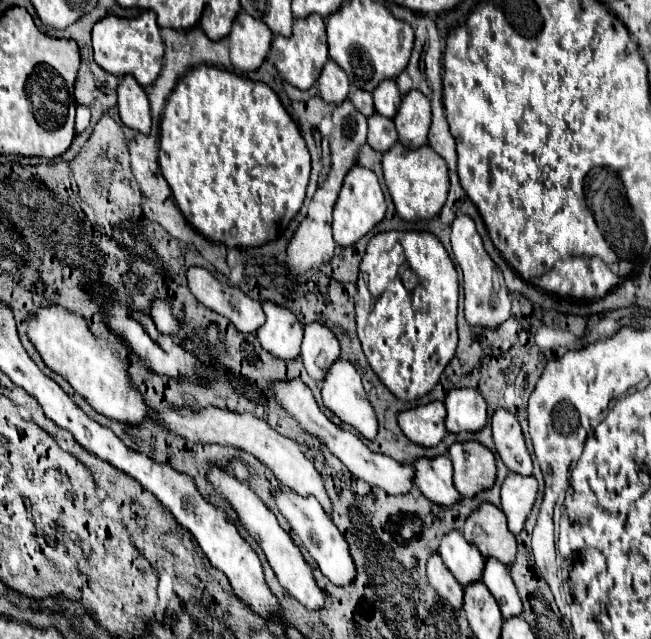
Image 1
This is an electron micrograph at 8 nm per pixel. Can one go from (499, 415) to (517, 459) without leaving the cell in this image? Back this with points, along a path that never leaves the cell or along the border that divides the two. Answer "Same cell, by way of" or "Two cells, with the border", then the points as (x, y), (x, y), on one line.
Same cell, by way of (519, 457)

